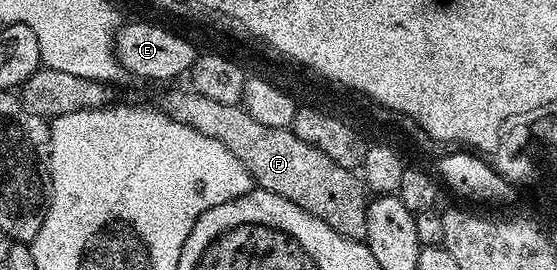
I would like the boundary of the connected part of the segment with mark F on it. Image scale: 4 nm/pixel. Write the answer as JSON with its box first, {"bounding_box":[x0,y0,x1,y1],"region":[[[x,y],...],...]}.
{"bounding_box":[162,89,370,241],"region":[[[172,89],[165,95],[162,111],[166,116],[178,123],[186,123],[194,127],[202,135],[210,135],[210,139],[221,141],[226,151],[230,151],[230,155],[234,155],[234,159],[238,159],[238,163],[246,167],[246,171],[259,188],[270,191],[274,195],[282,195],[282,199],[290,199],[290,203],[302,207],[302,211],[310,211],[310,215],[322,219],[322,223],[330,223],[330,227],[334,227],[338,235],[349,237],[351,241],[365,240],[370,197],[363,180],[353,170],[338,167],[338,163],[334,163],[330,155],[322,155],[318,147],[310,147],[310,143],[298,139],[298,135],[294,135],[291,128],[265,127],[240,105],[217,103],[215,99],[206,99],[206,95],[185,89]]]}

